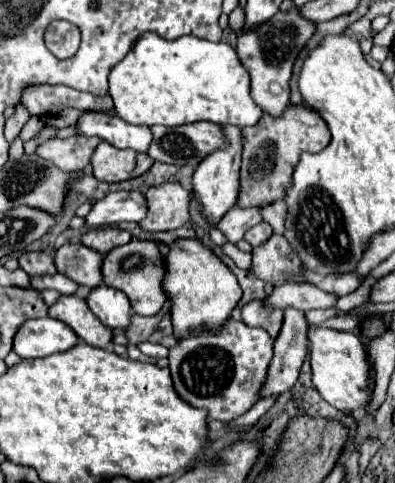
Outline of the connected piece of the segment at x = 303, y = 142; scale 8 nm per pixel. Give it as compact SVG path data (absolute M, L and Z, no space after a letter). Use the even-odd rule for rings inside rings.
M290 104L282 116L274 118L268 112L262 114L260 122L256 126L250 128L242 128L242 142L244 142L244 150L242 150L242 170L240 170L240 198L238 198L238 206L240 208L250 208L250 206L264 206L264 202L274 202L276 198L284 198L284 188L288 186L290 178L292 178L292 170L294 164L300 160L300 152L320 152L324 148L324 144L330 142L330 130L324 122L324 118L320 118L320 114L316 114L312 108L300 104L294 106Z

